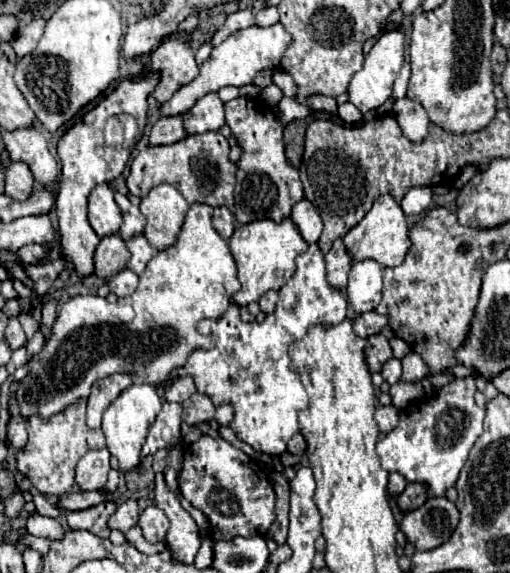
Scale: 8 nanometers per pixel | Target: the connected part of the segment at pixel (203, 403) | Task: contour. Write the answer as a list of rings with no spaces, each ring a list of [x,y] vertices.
[[[193,394],[189,400],[185,400],[183,404],[183,412],[181,412],[181,418],[189,424],[189,426],[195,426],[195,424],[209,424],[215,416],[215,406],[213,402],[207,398],[207,396],[201,396],[201,394]]]

